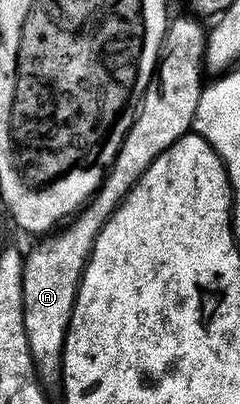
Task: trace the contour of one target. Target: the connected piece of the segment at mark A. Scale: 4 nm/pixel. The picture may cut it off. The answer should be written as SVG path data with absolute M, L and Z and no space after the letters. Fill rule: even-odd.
M172 17L168 21L163 49L155 64L155 75L145 88L133 124L113 164L107 169L99 191L66 225L36 241L39 243L31 251L26 251L23 259L25 340L29 340L29 352L33 356L39 385L44 388L58 387L62 383L63 349L69 320L73 316L73 304L77 300L79 282L101 228L105 228L113 212L123 203L123 198L134 188L135 181L145 173L149 164L153 164L153 160L157 160L165 148L172 146L192 129L199 97L205 85L204 50L208 31L199 23L202 21L198 17L190 17Z

